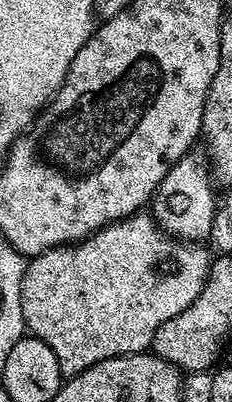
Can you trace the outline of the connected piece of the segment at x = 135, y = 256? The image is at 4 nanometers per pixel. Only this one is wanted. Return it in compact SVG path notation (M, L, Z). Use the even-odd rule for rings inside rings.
M149 213L132 214L120 222L112 222L109 226L103 226L102 229L91 234L89 238L82 239L81 242L75 242L68 246L57 246L54 250L46 250L43 254L33 255L27 261L20 288L26 329L33 337L44 340L44 344L48 344L48 348L52 348L52 352L56 352L56 360L60 364L63 375L66 376L83 374L85 370L92 368L92 364L100 364L100 360L108 360L125 354L141 354L153 347L154 337L160 324L172 320L172 316L180 316L180 312L184 312L184 308L188 308L188 304L192 304L192 300L196 300L196 296L200 296L206 283L206 277L210 275L211 261L211 251L205 245L177 240L169 236L165 231L159 229L158 223Z

